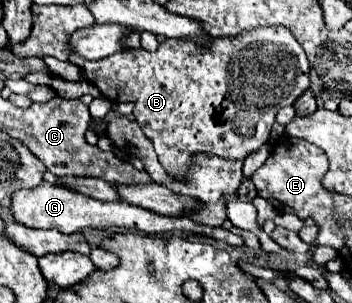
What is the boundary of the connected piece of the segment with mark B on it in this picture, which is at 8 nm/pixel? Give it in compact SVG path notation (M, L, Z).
M262 27L240 33L238 37L214 37L206 49L194 45L194 41L166 39L154 53L138 47L118 51L98 61L86 61L74 53L68 61L78 65L84 77L112 103L134 103L134 117L144 135L152 139L158 161L176 177L184 175L194 153L244 161L248 153L260 149L268 141L278 109L294 105L294 101L310 87L306 53L286 27Z

